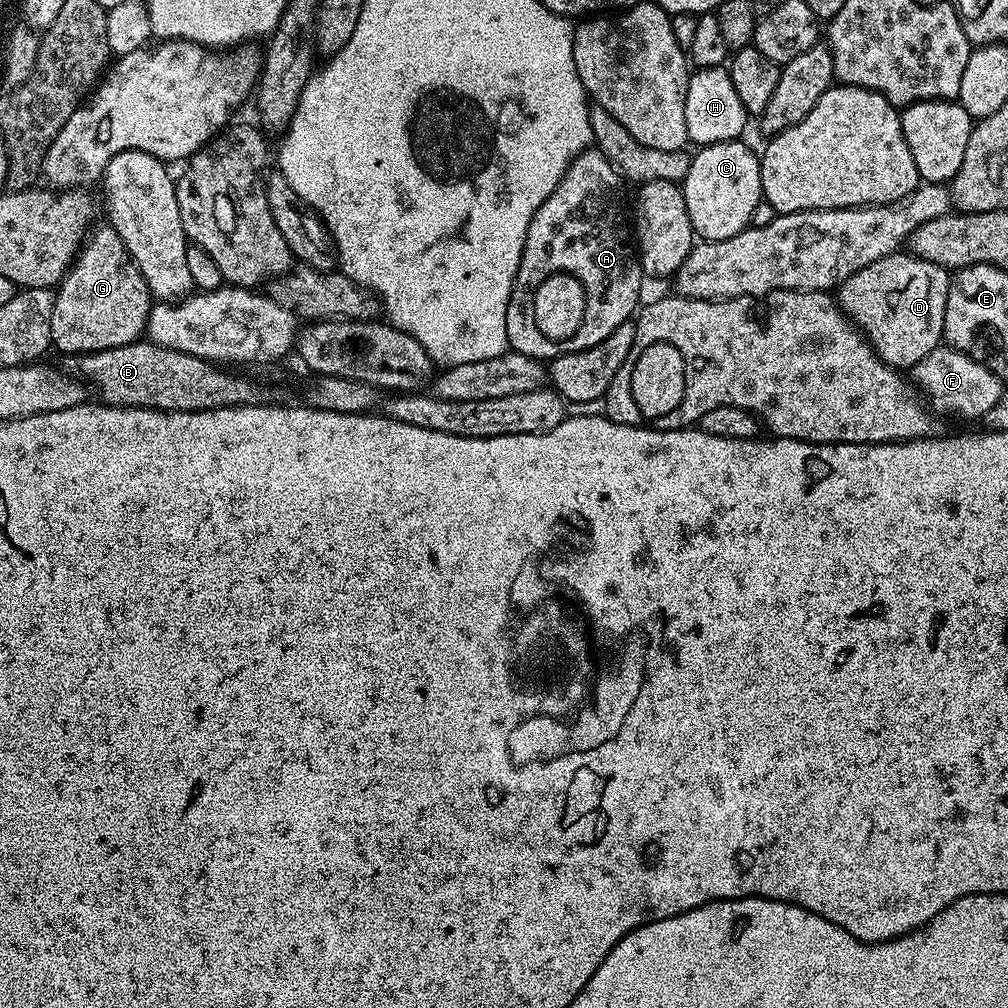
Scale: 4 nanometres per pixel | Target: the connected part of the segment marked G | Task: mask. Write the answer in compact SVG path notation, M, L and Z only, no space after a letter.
M111 226L103 227L97 227L85 239L79 256L55 289L50 334L52 348L60 354L87 354L134 344L148 327L148 314L154 303L152 293L122 238Z

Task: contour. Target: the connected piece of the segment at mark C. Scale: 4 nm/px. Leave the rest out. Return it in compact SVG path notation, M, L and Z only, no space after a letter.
M743 139L705 144L695 153L690 170L682 182L686 214L690 214L693 233L701 241L725 240L744 231L752 223L754 206L762 198L760 157L744 145Z

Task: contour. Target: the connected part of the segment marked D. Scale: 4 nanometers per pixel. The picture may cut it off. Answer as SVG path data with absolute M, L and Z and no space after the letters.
M901 250L886 258L878 258L878 262L870 262L870 266L850 274L850 278L838 285L838 303L844 309L844 315L863 332L882 363L897 370L912 370L918 362L922 362L922 358L926 358L926 354L930 354L930 350L941 347L944 340L949 283L949 269Z

